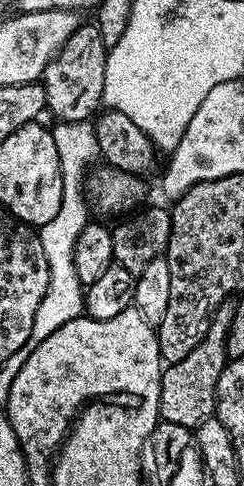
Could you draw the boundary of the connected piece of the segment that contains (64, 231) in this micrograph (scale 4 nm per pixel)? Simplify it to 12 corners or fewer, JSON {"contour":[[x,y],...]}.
{"contour":[[64,190],[38,228],[49,289],[37,305],[32,344],[85,311],[73,245],[89,221],[84,192]]}

